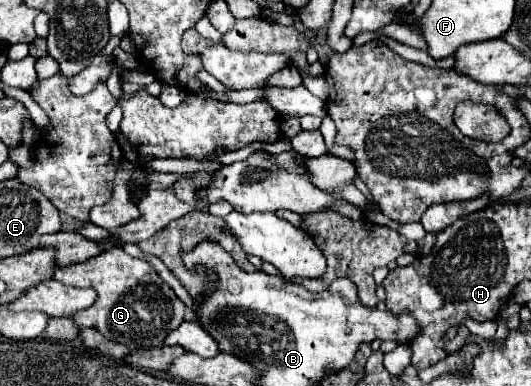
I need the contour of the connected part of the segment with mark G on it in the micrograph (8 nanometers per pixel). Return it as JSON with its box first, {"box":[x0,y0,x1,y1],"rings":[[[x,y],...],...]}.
{"box":[53,247,185,349],"rings":[[[121,247],[105,249],[99,257],[93,257],[85,263],[61,267],[53,275],[53,279],[71,287],[93,287],[97,291],[97,301],[93,303],[93,307],[75,313],[75,323],[79,327],[97,329],[109,339],[115,339],[123,345],[131,345],[131,349],[165,345],[167,333],[177,329],[185,321],[185,303],[175,295],[171,287],[163,283],[155,267],[143,259],[129,257]]]}

